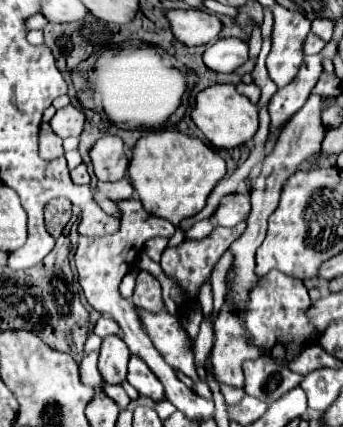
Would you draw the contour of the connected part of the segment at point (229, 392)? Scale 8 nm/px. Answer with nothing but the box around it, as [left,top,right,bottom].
[218,382,244,404]

